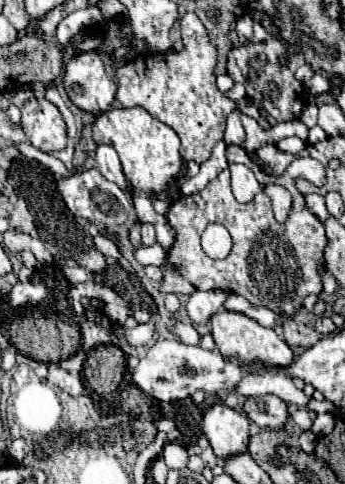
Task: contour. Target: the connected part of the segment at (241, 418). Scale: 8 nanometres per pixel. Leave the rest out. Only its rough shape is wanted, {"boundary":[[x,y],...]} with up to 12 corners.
{"boundary":[[223,402],[201,430],[217,458],[247,450],[249,418]]}

